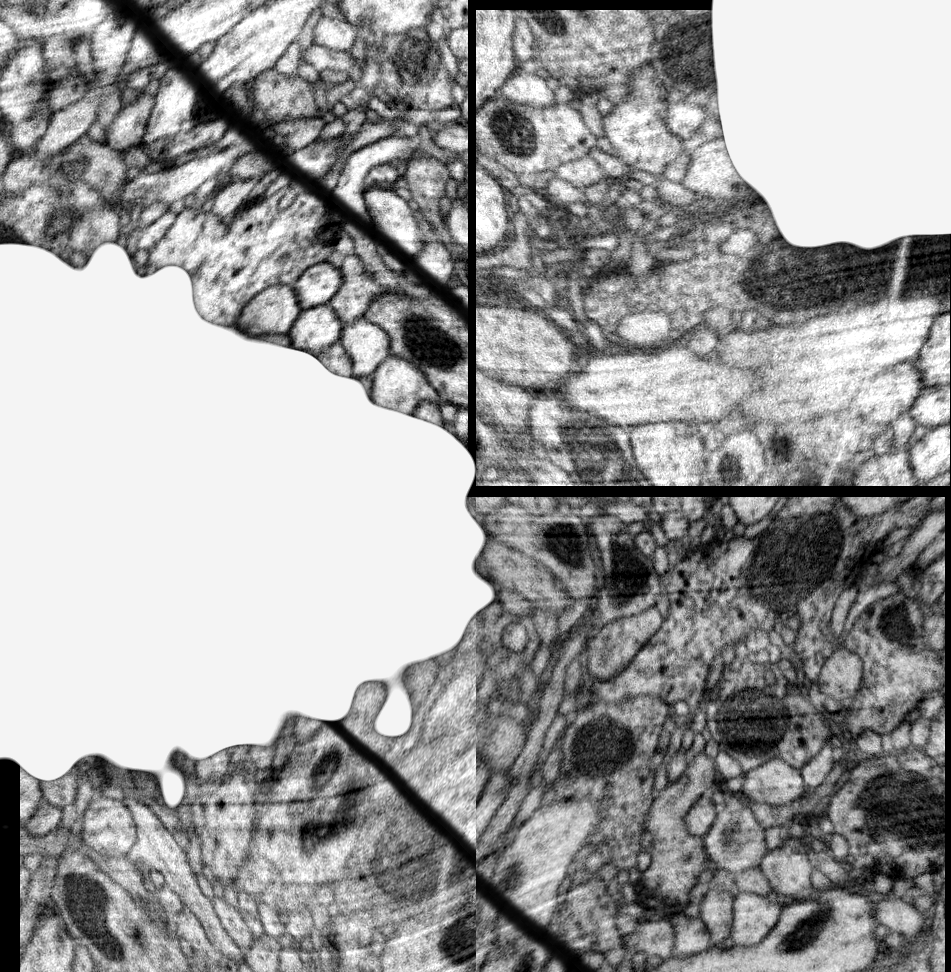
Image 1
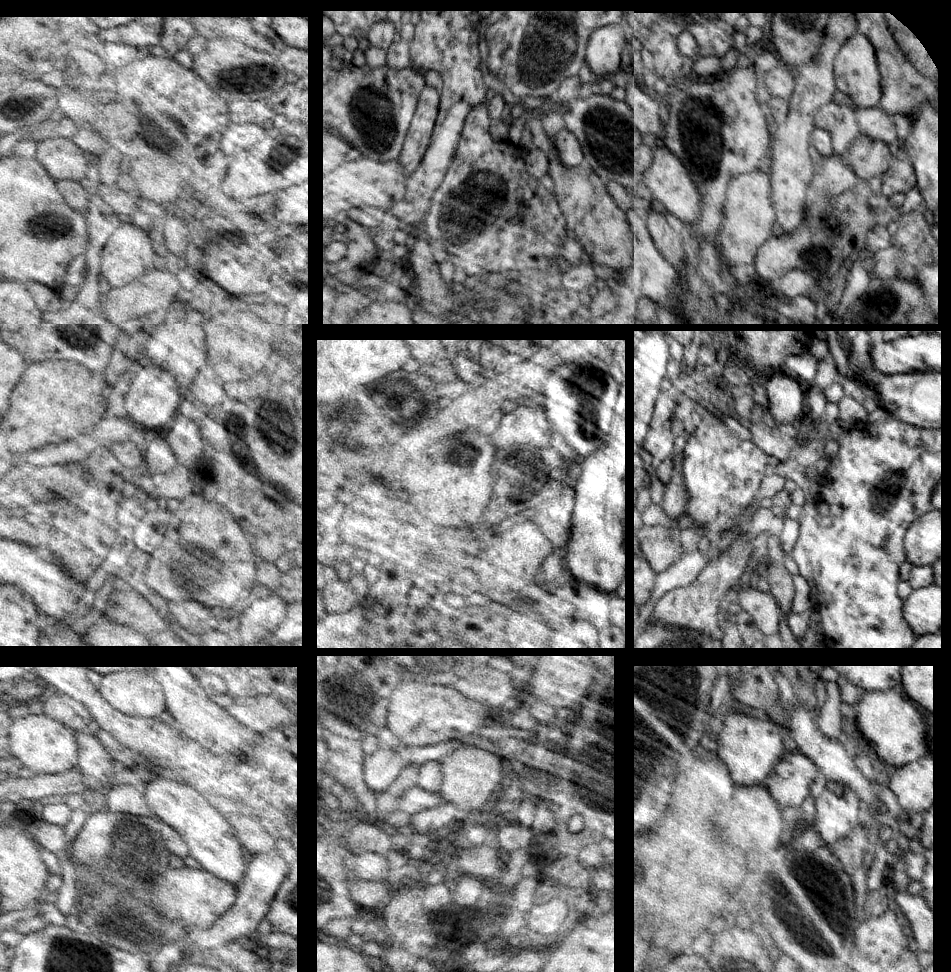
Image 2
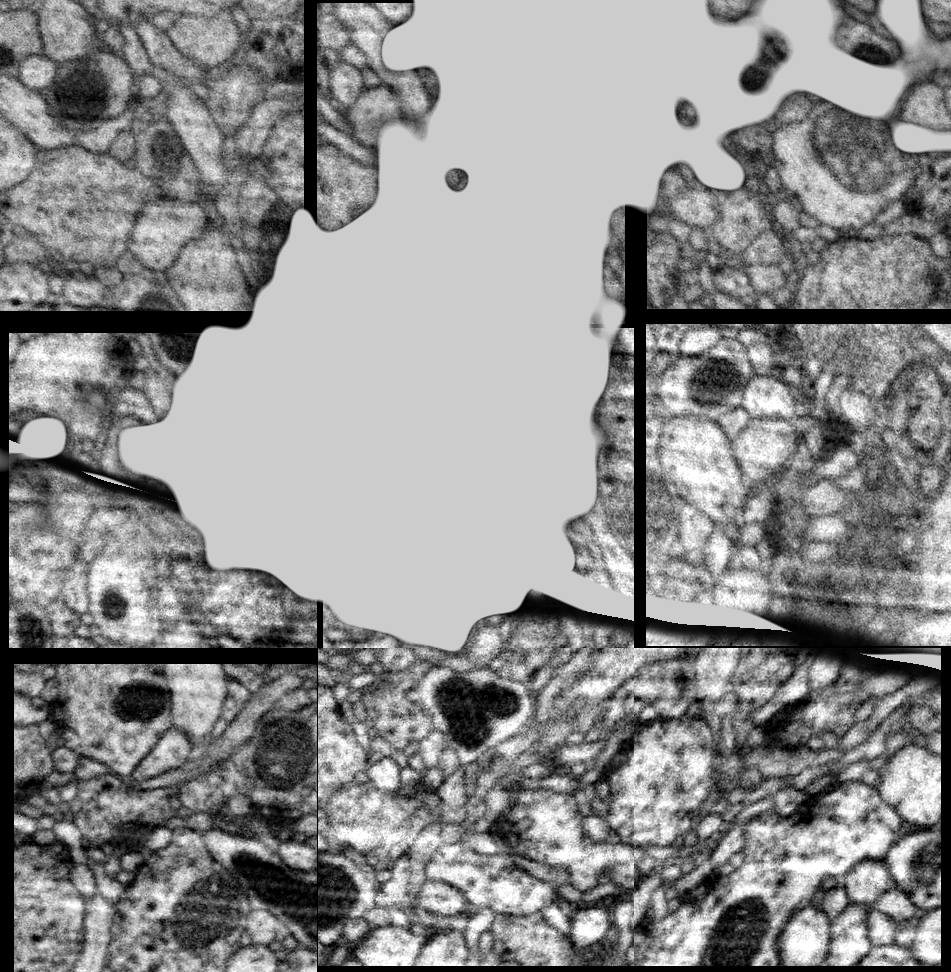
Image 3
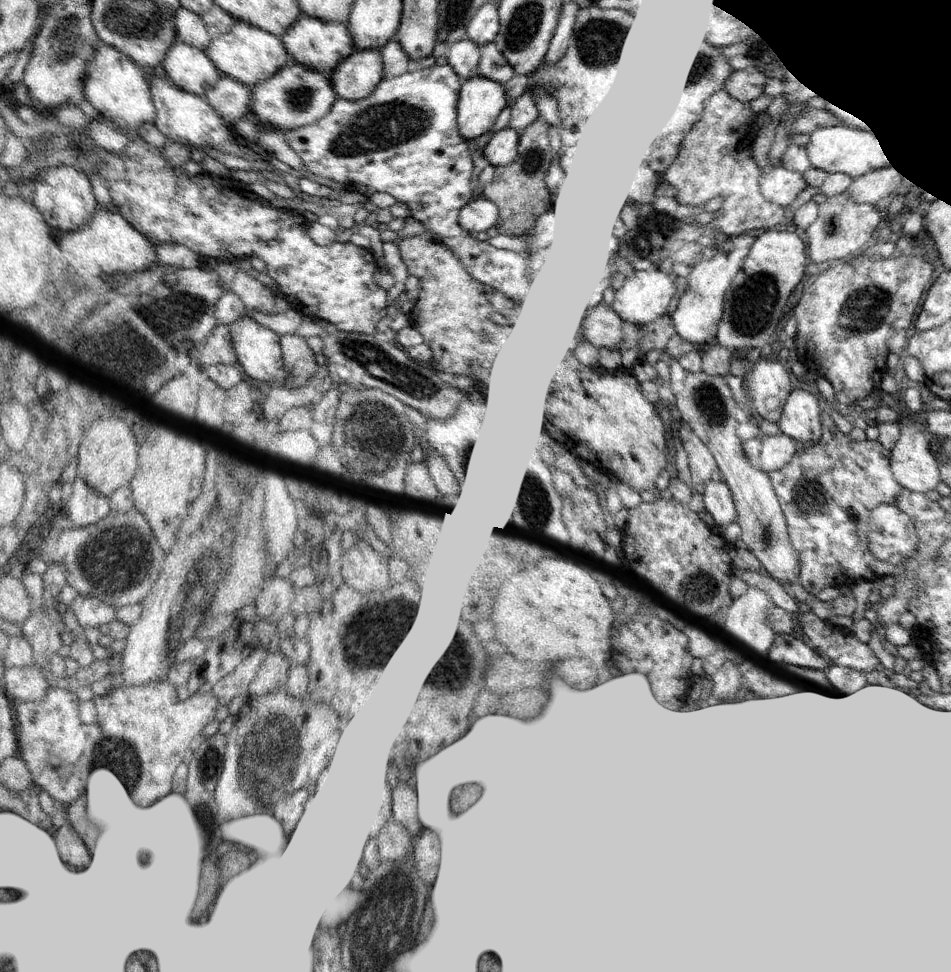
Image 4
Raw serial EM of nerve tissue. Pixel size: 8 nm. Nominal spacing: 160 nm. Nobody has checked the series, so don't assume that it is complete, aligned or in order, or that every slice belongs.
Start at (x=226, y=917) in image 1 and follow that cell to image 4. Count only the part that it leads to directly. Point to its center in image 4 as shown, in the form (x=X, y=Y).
(x=130, y=754)

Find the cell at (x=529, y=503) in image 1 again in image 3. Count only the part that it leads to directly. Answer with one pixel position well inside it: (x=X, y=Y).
(x=73, y=590)

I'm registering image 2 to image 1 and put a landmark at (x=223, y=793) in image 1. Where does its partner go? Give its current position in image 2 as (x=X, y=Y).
(x=176, y=542)

